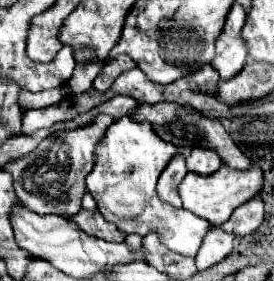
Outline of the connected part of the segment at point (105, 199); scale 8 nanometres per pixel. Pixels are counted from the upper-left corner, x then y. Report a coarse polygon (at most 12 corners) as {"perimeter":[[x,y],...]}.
{"perimeter":[[114,120],[86,190],[124,234],[196,256],[208,220],[156,180],[174,154],[148,122]]}

